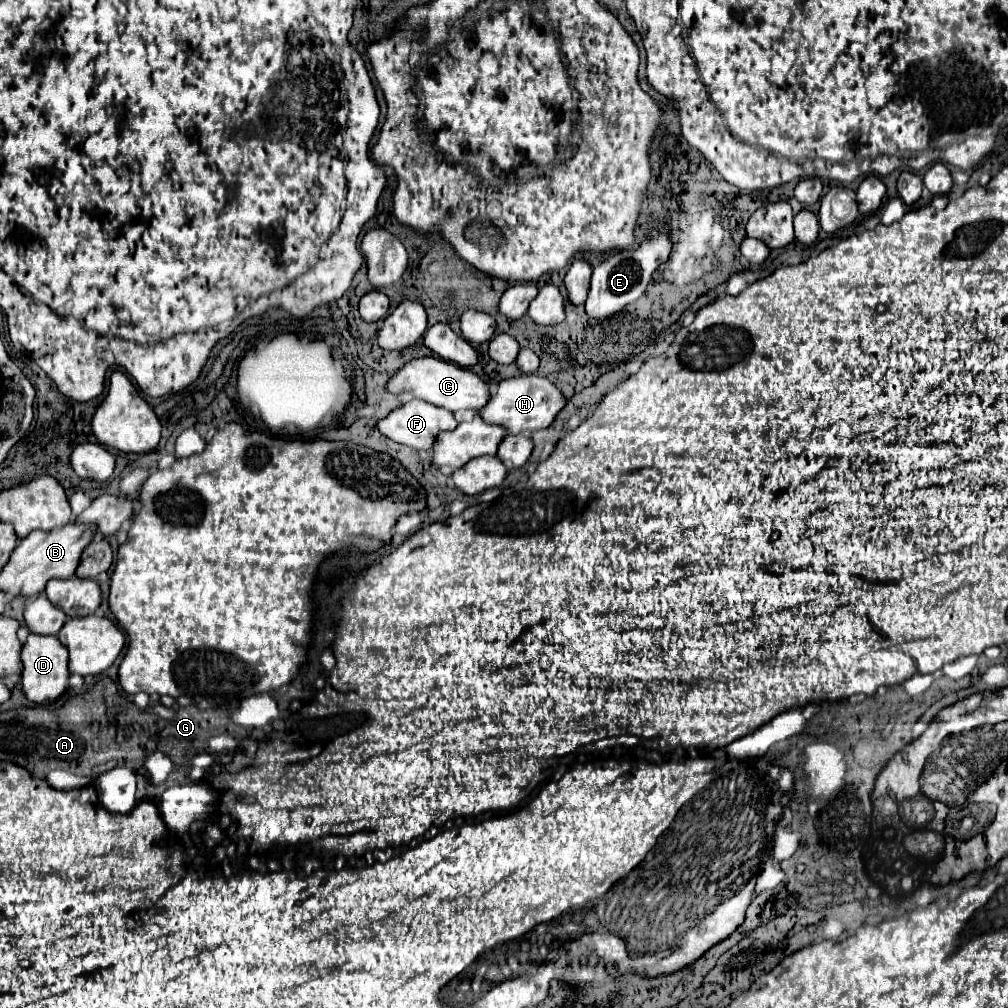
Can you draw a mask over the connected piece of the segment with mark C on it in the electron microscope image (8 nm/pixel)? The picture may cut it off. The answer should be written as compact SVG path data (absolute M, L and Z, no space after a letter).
M417 357L407 361L401 369L397 369L385 387L393 395L409 393L415 399L423 399L437 407L459 411L459 409L481 409L489 399L489 389L483 379L479 379L471 369L459 367L455 363L447 363L439 357Z

